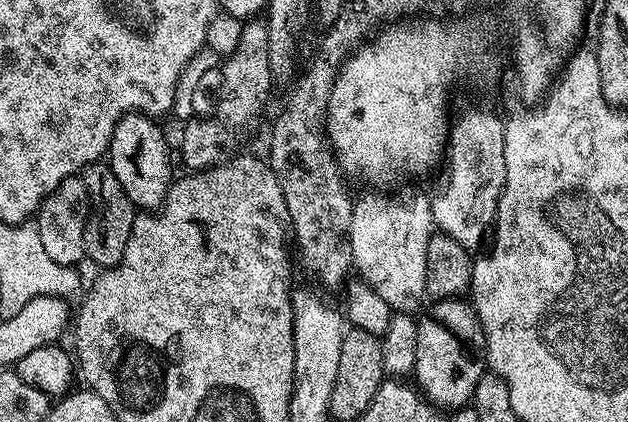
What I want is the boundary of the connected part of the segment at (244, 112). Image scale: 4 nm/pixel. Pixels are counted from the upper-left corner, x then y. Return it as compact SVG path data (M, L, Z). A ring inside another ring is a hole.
M250 21L243 26L238 50L221 64L222 88L218 91L218 108L211 119L194 117L185 124L182 159L191 172L207 171L229 163L243 150L242 142L250 135L250 126L262 115L270 99L270 29L265 22Z

